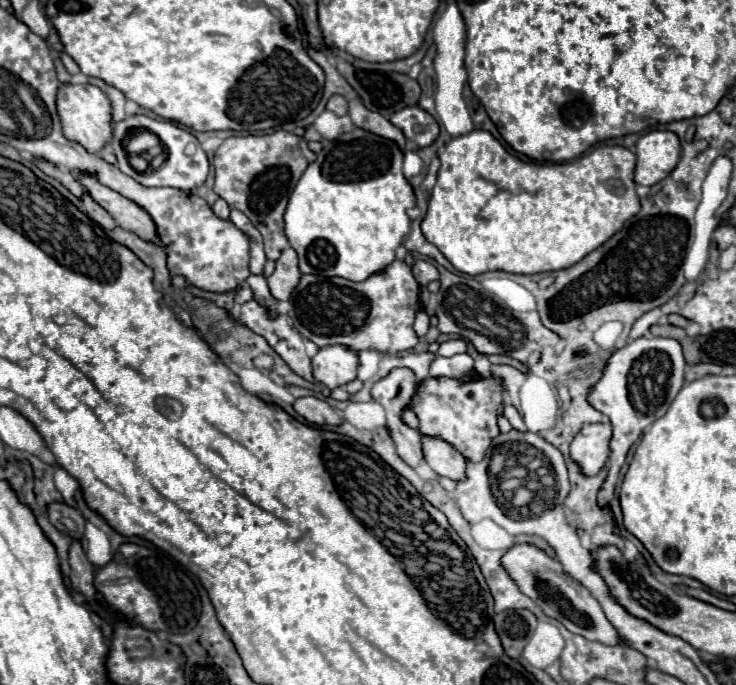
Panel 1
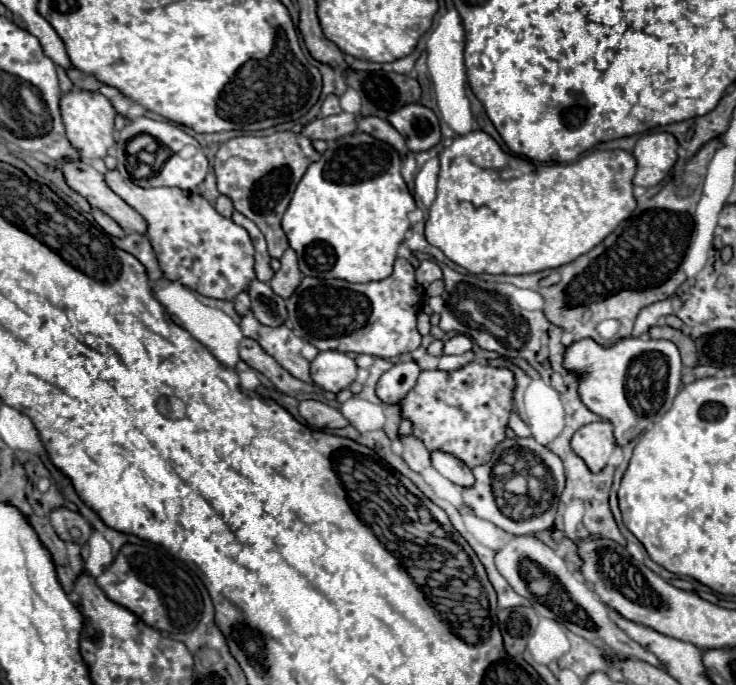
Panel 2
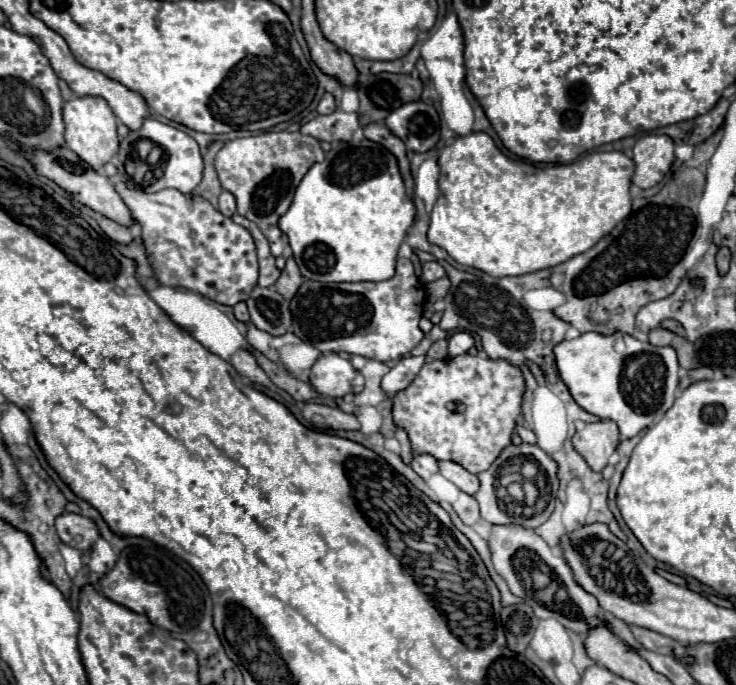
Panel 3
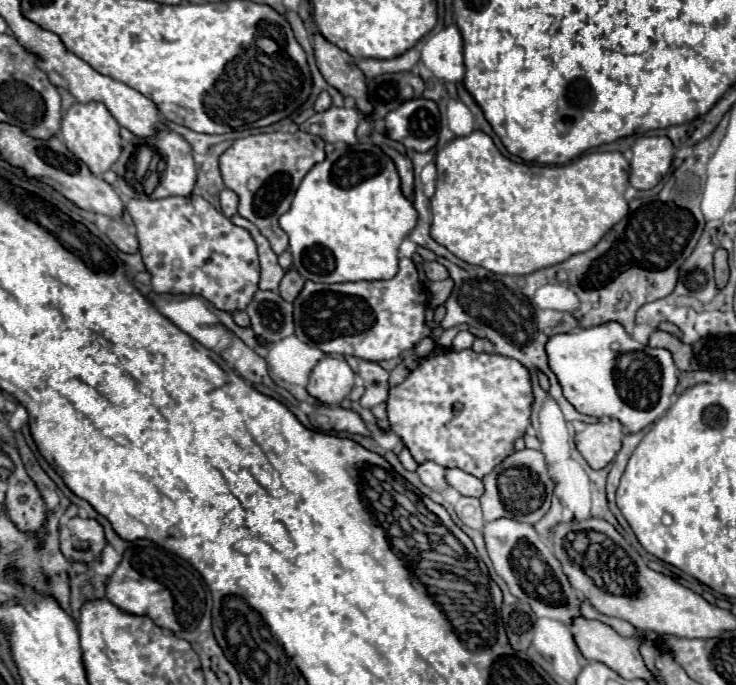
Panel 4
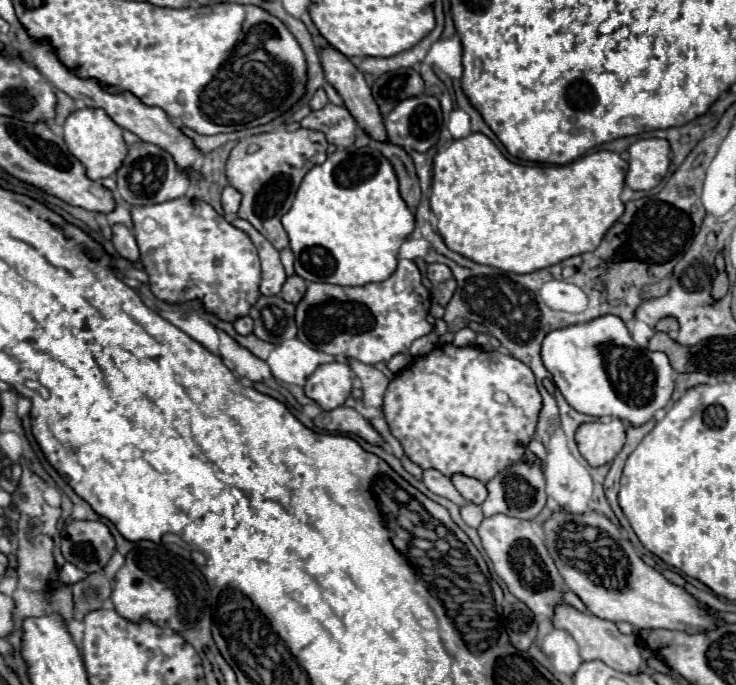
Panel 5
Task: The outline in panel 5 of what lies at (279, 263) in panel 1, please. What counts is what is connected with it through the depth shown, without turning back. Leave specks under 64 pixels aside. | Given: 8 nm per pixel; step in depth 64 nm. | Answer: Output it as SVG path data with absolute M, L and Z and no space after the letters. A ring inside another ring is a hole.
M294 274L294 276L288 276L288 278L286 278L280 296L282 296L286 302L290 302L290 304L298 304L300 298L304 296L304 292L306 292L306 280Z

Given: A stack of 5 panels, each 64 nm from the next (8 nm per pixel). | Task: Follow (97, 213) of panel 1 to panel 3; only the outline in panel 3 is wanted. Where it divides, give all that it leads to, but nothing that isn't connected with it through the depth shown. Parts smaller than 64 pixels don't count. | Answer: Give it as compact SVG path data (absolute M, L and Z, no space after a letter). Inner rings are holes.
M100 218L100 228L104 230L104 234L120 244L128 244L132 240L132 234L130 234L130 228L114 222L114 220L108 220L108 218Z

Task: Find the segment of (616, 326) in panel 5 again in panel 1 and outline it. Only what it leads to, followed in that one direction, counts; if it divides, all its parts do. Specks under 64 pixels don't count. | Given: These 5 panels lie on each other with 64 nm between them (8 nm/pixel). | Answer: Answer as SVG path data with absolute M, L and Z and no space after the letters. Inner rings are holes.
M638 338L628 346L620 348L618 352L614 352L612 358L608 360L602 380L588 394L588 402L596 410L606 414L614 428L614 438L610 440L608 476L598 492L600 508L610 508L618 472L626 462L630 446L640 438L646 426L650 426L652 422L666 414L672 400L684 386L684 368L686 360L682 354L682 346L674 338Z

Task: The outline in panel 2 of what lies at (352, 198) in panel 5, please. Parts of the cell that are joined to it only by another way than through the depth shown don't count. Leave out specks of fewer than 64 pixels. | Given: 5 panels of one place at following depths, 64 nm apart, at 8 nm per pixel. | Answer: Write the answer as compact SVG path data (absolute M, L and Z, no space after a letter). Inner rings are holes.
M354 132L336 138L322 158L308 166L282 218L282 228L288 236L290 248L298 254L300 272L304 276L370 282L392 274L396 250L410 228L408 212L416 208L414 196L400 174L400 164L402 158L390 144L364 132Z

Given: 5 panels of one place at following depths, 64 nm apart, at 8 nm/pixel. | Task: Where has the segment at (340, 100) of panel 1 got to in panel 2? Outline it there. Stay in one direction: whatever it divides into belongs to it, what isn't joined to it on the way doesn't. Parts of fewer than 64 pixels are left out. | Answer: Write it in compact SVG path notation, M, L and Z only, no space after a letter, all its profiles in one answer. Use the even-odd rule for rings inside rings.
M328 96L326 100L324 100L324 104L322 104L322 114L324 116L332 116L332 114L340 114L342 112L342 108L340 108L340 100L338 100L338 96Z

